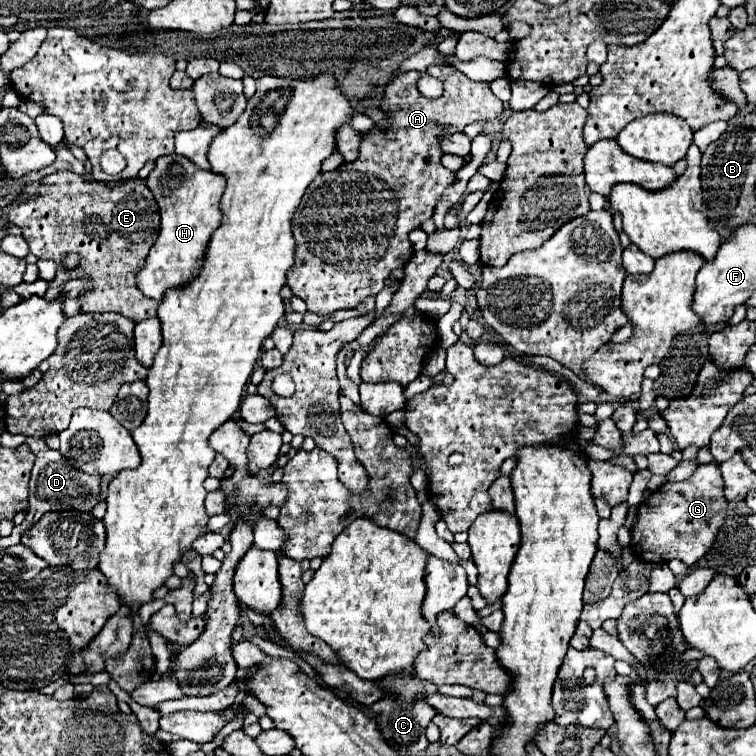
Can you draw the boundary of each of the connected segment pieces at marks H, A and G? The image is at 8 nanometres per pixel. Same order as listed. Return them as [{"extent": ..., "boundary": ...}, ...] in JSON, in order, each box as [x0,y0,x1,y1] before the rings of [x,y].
[{"extent":[137,153,225,301],"boundary":[[[171,153],[155,161],[155,169],[149,173],[145,183],[159,205],[161,229],[155,245],[147,255],[145,267],[137,275],[137,287],[147,297],[159,301],[167,289],[179,287],[199,273],[207,241],[221,223],[219,199],[225,191],[225,177],[213,173],[211,169],[199,169],[185,157]]]},{"extent":[287,65,503,315],"boundary":[[[431,65],[427,75],[437,77],[443,83],[443,95],[437,99],[423,97],[417,89],[421,77],[419,71],[405,71],[393,77],[385,87],[383,109],[391,115],[387,127],[375,125],[367,131],[359,149],[359,169],[355,163],[345,163],[335,171],[319,173],[307,187],[301,205],[293,215],[293,237],[297,243],[295,265],[287,271],[287,285],[293,295],[301,297],[307,303],[307,309],[317,315],[329,315],[337,309],[353,309],[367,295],[377,295],[385,287],[385,279],[393,269],[405,267],[413,255],[409,241],[409,231],[417,229],[423,221],[435,215],[435,207],[443,197],[445,189],[455,183],[455,173],[441,165],[443,151],[439,149],[437,137],[445,131],[443,125],[451,129],[447,133],[463,131],[465,125],[475,121],[491,121],[503,113],[503,103],[493,95],[487,83],[475,83],[467,79],[461,71],[451,65]]]},{"extent":[631,463,727,565],"boundary":[[[717,463],[699,465],[697,471],[679,483],[665,483],[639,505],[637,523],[631,529],[631,547],[635,555],[649,563],[667,563],[681,559],[685,565],[695,565],[715,543],[725,525],[727,499],[723,495],[723,479]]]}]

